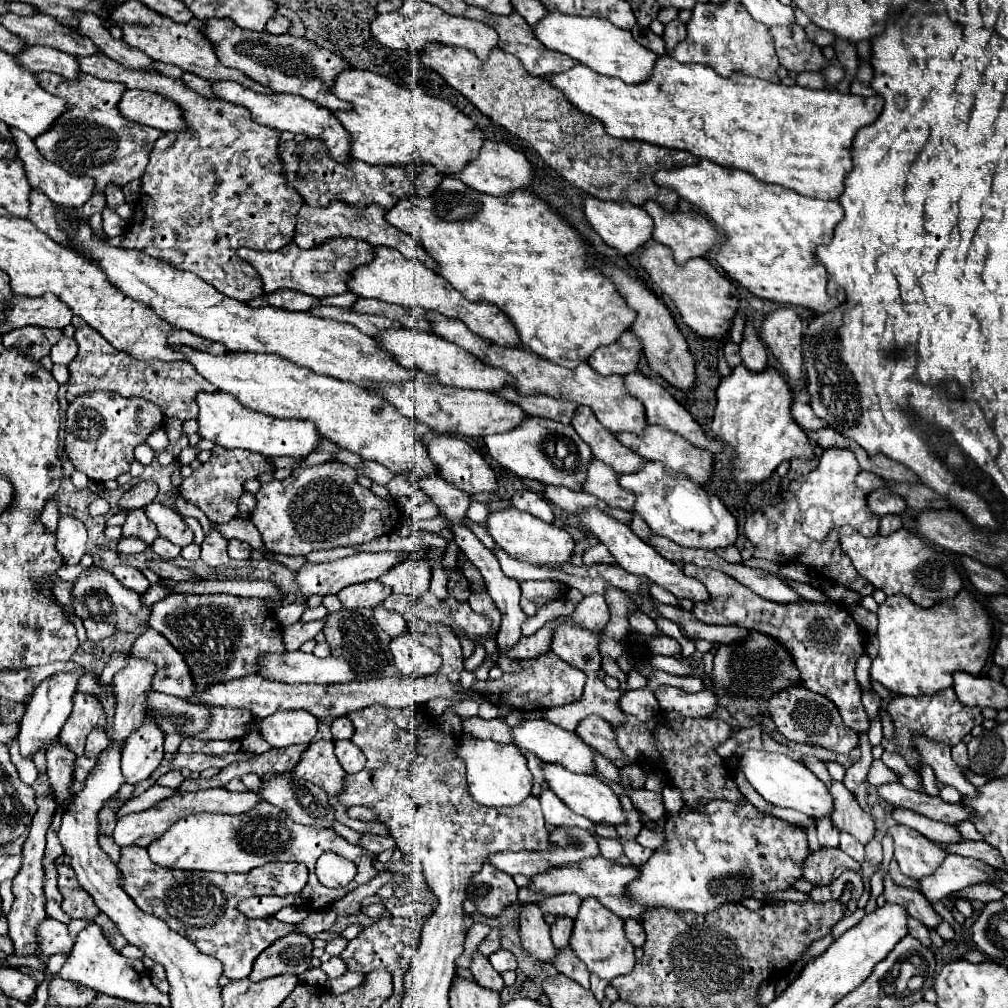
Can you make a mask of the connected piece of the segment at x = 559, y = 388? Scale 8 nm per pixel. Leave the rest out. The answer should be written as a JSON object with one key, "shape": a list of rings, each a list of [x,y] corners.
{"shape":[[[429,311],[427,319],[429,319],[435,335],[459,345],[467,353],[479,357],[481,361],[485,361],[485,363],[489,363],[493,367],[501,367],[501,369],[509,371],[517,379],[515,389],[519,393],[523,393],[523,395],[549,395],[553,399],[563,399],[563,401],[573,401],[577,405],[587,405],[587,407],[593,409],[593,413],[599,419],[599,423],[603,427],[607,427],[609,431],[613,431],[613,433],[625,433],[625,431],[627,433],[635,433],[635,435],[643,435],[645,433],[645,427],[647,427],[645,407],[643,407],[643,403],[639,407],[637,397],[627,393],[621,375],[609,375],[609,377],[599,375],[587,363],[579,363],[571,371],[567,367],[555,365],[555,363],[535,355],[533,351],[527,351],[527,349],[503,349],[503,347],[499,347],[495,343],[489,343],[483,337],[471,333],[467,329],[467,325],[463,321],[459,321],[459,319],[449,319],[449,317],[445,317],[441,313],[435,313],[435,311]]]}

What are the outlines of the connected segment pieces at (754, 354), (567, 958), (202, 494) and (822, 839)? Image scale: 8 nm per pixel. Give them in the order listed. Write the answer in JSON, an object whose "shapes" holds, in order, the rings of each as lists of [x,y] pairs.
{"shapes":[[[[745,323],[743,341],[741,341],[741,359],[743,365],[747,365],[747,369],[757,373],[767,367],[767,349],[753,323]]],[[[567,945],[565,949],[559,949],[559,951],[557,951],[555,961],[551,961],[551,965],[553,965],[559,973],[575,979],[579,985],[583,985],[585,989],[589,989],[589,975],[591,975],[591,973],[589,973],[587,967],[583,965],[583,961],[579,961],[579,957],[573,953],[573,949],[571,949],[569,945]]],[[[215,447],[211,459],[203,463],[199,469],[195,469],[187,479],[183,479],[179,491],[189,503],[197,505],[209,517],[209,521],[229,523],[237,515],[237,501],[243,493],[243,483],[247,479],[255,479],[259,473],[265,473],[269,469],[271,463],[267,461],[267,457],[259,457],[257,453],[247,453],[245,449]]],[[[829,817],[817,819],[817,835],[819,835],[819,843],[823,847],[837,847],[839,845],[839,829],[831,823]]]]}

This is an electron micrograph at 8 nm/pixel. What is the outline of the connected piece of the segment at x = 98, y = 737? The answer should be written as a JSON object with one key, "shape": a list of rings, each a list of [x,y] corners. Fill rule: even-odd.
{"shape":[[[95,729],[95,733],[87,737],[85,757],[99,757],[109,745],[111,745],[111,739],[107,737],[107,733],[103,729]]]}

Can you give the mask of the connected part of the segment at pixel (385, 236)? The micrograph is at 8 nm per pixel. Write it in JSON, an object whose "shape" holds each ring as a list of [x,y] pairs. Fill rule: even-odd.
{"shape":[[[333,201],[329,207],[323,207],[323,209],[309,207],[309,205],[301,207],[301,211],[297,213],[297,227],[295,227],[295,239],[293,239],[301,249],[319,247],[325,241],[331,241],[335,237],[353,237],[353,239],[367,241],[367,243],[371,243],[375,247],[397,249],[397,251],[401,251],[409,259],[423,261],[433,271],[439,269],[435,259],[431,259],[427,255],[427,251],[423,249],[423,245],[415,237],[411,237],[411,235],[395,229],[391,223],[387,223],[385,209],[379,209],[379,205],[371,205],[367,209],[355,209],[351,205],[339,205],[339,201]]]}

